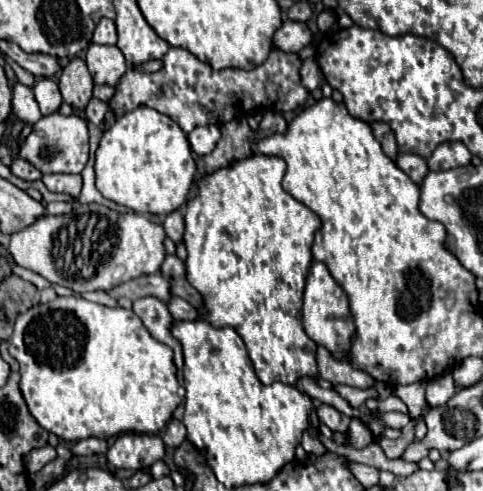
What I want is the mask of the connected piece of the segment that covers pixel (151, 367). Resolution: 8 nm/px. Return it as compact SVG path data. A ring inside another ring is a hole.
M73 296L55 298L53 302L33 306L17 316L9 354L21 366L19 386L31 416L41 428L67 442L89 436L113 438L123 432L157 434L167 426L173 410L185 398L185 388L175 376L173 350L151 338L133 310L107 308Z

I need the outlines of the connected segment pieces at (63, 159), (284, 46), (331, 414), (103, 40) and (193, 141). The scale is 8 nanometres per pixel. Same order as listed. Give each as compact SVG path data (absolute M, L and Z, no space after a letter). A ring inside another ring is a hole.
M59 112L37 120L31 126L29 136L23 140L23 144L19 148L19 158L33 164L33 168L37 168L43 176L45 174L81 174L89 160L87 120L77 114L61 116Z
M285 20L283 26L273 34L273 46L281 52L299 52L311 42L311 32L307 24Z
M323 404L319 410L317 410L317 418L323 426L327 426L331 432L347 432L347 426L351 422L351 418L347 418L345 414L337 412L333 406L327 406Z
M103 18L93 34L93 42L95 44L115 44L117 42L117 34L115 34L115 22L109 18Z
M207 124L207 126L197 126L193 132L187 134L189 138L189 144L191 144L191 150L199 156L203 154L209 154L213 152L217 140L221 138L221 132L215 124Z

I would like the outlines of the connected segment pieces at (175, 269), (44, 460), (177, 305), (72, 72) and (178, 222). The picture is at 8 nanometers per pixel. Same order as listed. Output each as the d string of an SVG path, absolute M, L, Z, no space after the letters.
M167 254L165 260L163 260L163 266L161 266L161 272L169 278L183 278L185 276L185 270L183 270L183 262L177 258L177 256L171 256Z
M43 446L43 448L37 448L37 450L31 450L27 456L25 456L25 468L29 474L37 474L45 464L49 464L51 460L55 460L57 452L53 446Z
M173 298L173 300L169 300L167 306L175 320L195 320L197 318L197 310L183 298Z
M73 58L63 68L63 74L59 80L59 90L61 90L63 102L67 102L73 110L83 112L83 108L87 106L87 102L93 96L93 80L91 80L91 74L83 60Z
M175 210L175 212L167 214L167 218L165 218L165 222L163 222L163 228L165 228L165 232L169 234L169 238L171 238L175 244L181 242L181 240L183 240L183 232L185 232L185 222L183 222L181 212Z

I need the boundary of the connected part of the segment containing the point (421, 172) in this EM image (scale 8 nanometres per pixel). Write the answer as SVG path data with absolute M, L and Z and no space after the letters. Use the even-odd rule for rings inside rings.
M399 154L399 158L395 162L417 184L421 184L423 178L429 174L429 166L427 166L425 158L421 158L417 154Z

